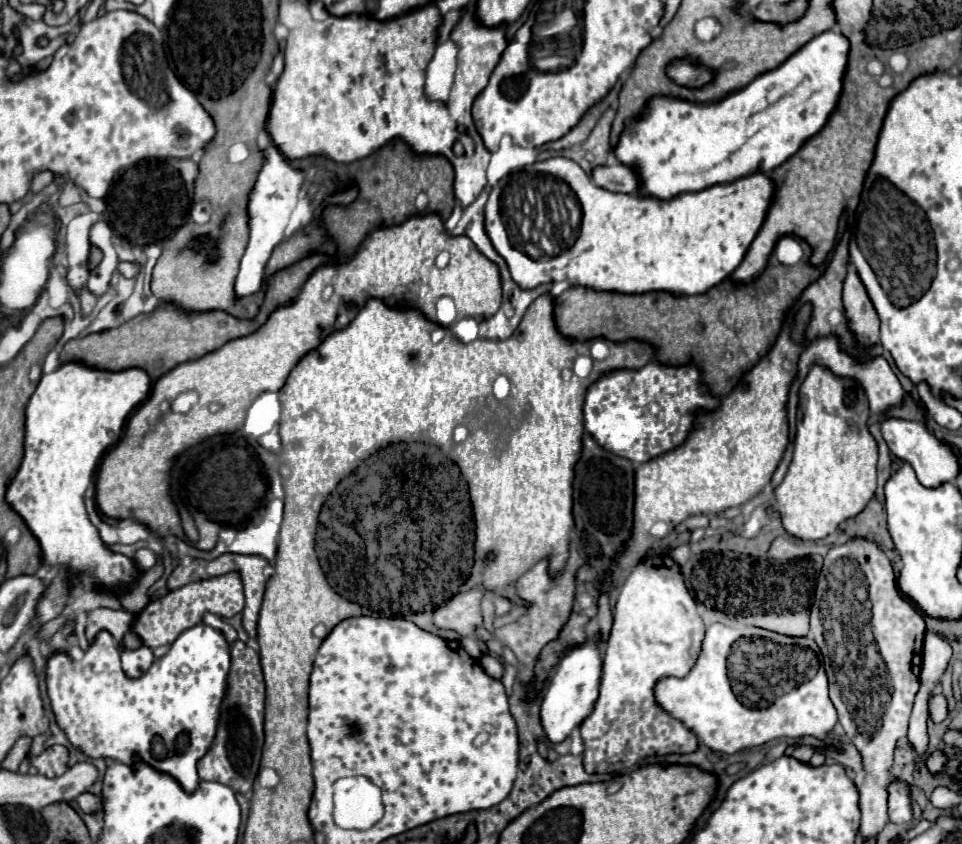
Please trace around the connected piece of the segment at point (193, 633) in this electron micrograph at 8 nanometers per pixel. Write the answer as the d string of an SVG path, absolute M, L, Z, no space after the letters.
M200 623L184 631L172 643L170 651L156 659L142 677L132 679L120 665L114 637L102 629L84 649L82 661L72 659L68 651L54 651L46 659L46 689L58 727L66 733L72 747L82 751L88 759L102 757L130 763L132 755L138 755L148 765L178 779L184 791L194 791L198 787L198 761L212 749L216 723L220 723L220 703L224 701L224 691L228 691L230 663L230 645L222 631Z

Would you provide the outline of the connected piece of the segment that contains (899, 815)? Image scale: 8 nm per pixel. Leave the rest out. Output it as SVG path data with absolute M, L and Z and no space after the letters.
M894 781L888 787L888 813L892 823L908 823L912 819L910 807L910 789L902 781Z

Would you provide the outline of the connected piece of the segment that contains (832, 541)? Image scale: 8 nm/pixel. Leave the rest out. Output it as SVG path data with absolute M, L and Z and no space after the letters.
M876 497L870 499L868 507L864 507L864 511L860 515L840 523L840 527L832 535L822 539L820 543L824 543L824 545L842 545L852 537L866 537L866 539L874 541L880 547L894 549L894 543L892 543L892 539L888 535L888 529L886 529L884 507Z

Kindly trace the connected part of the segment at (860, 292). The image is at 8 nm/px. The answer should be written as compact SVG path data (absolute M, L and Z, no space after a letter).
M852 265L848 267L848 275L844 281L844 307L850 329L858 335L860 343L874 345L880 333L880 319L872 301L868 299L868 291L860 275L856 275L856 267Z

